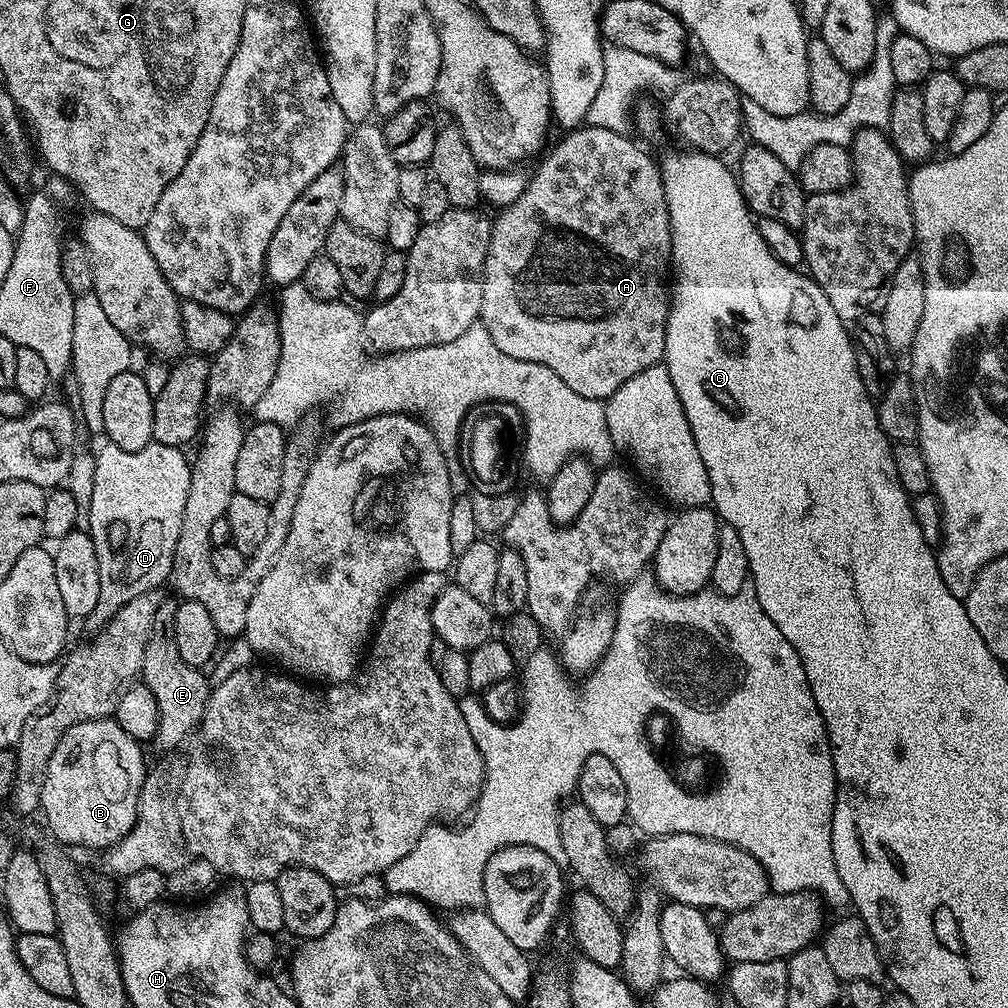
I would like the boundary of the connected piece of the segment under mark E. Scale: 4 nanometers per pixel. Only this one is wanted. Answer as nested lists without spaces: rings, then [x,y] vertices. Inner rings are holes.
[[[161,599],[158,614],[154,614],[150,638],[146,642],[146,654],[142,658],[142,682],[158,702],[158,730],[154,744],[168,753],[179,749],[200,727],[210,691],[205,673],[194,666],[186,666],[186,662],[182,662],[178,655],[178,645],[174,642],[176,606],[175,599]]]

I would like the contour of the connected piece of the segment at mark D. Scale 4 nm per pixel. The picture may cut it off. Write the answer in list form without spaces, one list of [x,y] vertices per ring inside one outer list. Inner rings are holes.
[[[153,442],[133,452],[110,443],[105,443],[103,447],[96,456],[90,504],[86,506],[86,528],[94,542],[100,575],[98,602],[82,622],[90,634],[105,628],[110,618],[114,618],[114,614],[126,606],[126,602],[138,598],[138,594],[157,591],[161,587],[159,584],[171,577],[174,546],[178,542],[178,530],[182,530],[183,511],[192,474],[189,457],[184,457],[185,453],[174,446]]]

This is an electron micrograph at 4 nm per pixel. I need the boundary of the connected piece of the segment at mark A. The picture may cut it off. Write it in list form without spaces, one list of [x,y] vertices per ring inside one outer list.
[[[581,126],[579,128],[573,128],[567,134],[564,134],[564,137],[562,137],[552,149],[549,147],[547,151],[543,153],[543,156],[545,155],[544,161],[537,166],[536,173],[531,173],[531,175],[528,176],[528,184],[522,190],[522,194],[510,207],[503,209],[503,211],[497,215],[500,217],[495,217],[495,219],[491,221],[492,237],[489,240],[488,253],[485,258],[484,275],[481,278],[482,300],[478,320],[479,323],[484,325],[484,329],[490,334],[490,338],[494,338],[494,346],[498,346],[498,350],[502,350],[502,354],[510,354],[510,358],[522,358],[522,362],[538,362],[542,366],[554,370],[554,374],[558,374],[558,378],[562,378],[562,382],[566,382],[566,386],[570,386],[570,390],[574,390],[574,394],[582,394],[582,398],[594,398],[601,402],[607,401],[608,397],[614,394],[614,390],[618,390],[618,386],[622,386],[622,382],[630,382],[630,378],[634,378],[634,374],[642,374],[642,370],[661,363],[664,359],[664,347],[666,346],[666,322],[668,321],[668,306],[670,303],[670,261],[672,258],[670,214],[668,213],[668,203],[666,202],[666,194],[664,193],[664,183],[660,177],[659,163],[657,163],[655,159],[652,161],[630,137],[631,135],[623,132]]]

